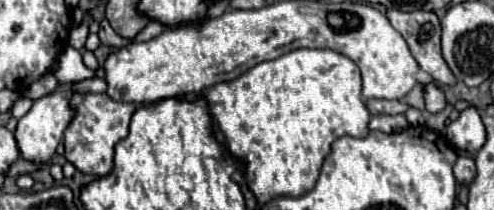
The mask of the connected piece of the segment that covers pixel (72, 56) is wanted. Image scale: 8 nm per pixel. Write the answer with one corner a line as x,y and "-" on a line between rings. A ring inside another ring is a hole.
67,47
61,55
59,55
59,69
55,73
55,77
61,83
75,83
75,81
85,81
85,79
93,79
95,71
87,69
83,65
81,59
81,51
77,51
75,47

